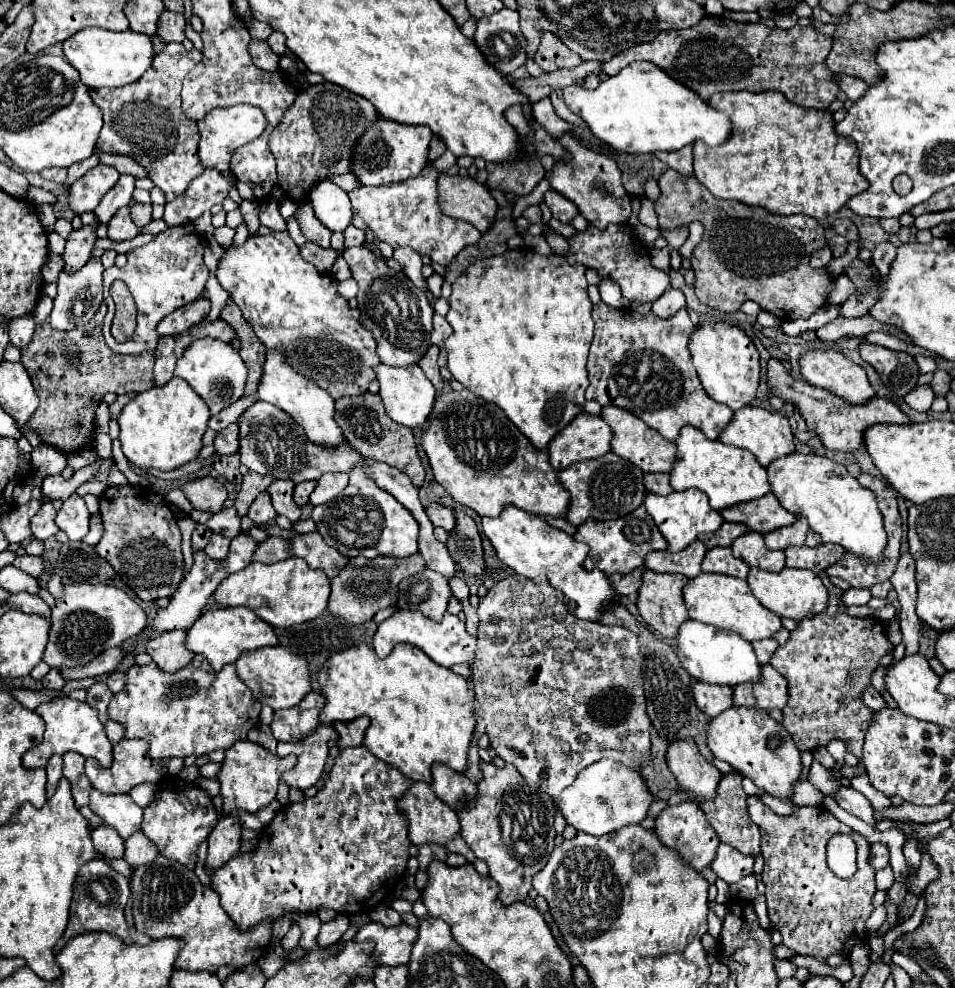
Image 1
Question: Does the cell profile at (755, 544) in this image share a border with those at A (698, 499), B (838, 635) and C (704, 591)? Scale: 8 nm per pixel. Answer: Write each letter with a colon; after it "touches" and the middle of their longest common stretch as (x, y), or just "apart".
A: apart
B: apart
C: apart

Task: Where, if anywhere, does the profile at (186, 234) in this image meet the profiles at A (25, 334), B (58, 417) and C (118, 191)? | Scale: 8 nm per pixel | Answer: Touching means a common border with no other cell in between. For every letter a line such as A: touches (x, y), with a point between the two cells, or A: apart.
A: apart
B: touches (110, 348)
C: apart

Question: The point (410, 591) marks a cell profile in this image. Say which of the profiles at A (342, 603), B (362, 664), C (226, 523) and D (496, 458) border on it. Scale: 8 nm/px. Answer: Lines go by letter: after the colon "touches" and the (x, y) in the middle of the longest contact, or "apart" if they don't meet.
A: touches (401, 581)
B: apart
C: apart
D: apart

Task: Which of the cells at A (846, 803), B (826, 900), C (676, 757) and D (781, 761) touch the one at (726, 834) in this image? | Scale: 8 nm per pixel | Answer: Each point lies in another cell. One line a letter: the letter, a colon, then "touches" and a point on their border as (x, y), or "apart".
A: apart
B: touches (755, 824)
C: touches (715, 791)
D: touches (739, 772)

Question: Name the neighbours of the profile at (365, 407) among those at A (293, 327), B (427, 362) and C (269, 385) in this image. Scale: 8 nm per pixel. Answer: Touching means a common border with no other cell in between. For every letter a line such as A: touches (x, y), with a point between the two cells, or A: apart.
A: touches (351, 396)
B: apart
C: touches (338, 426)

